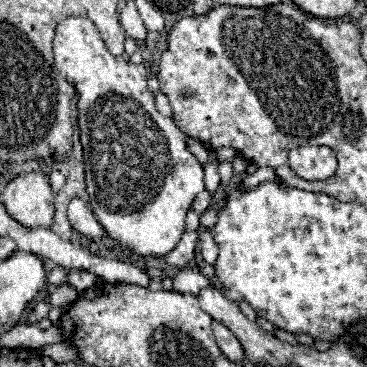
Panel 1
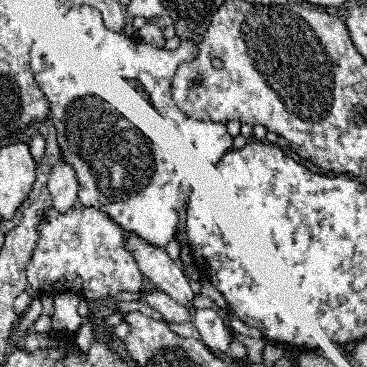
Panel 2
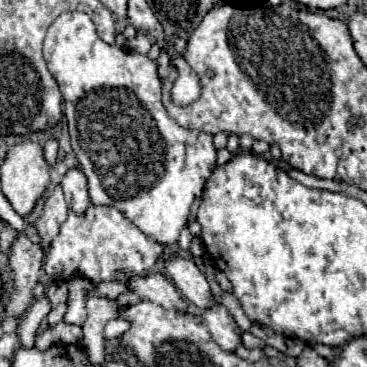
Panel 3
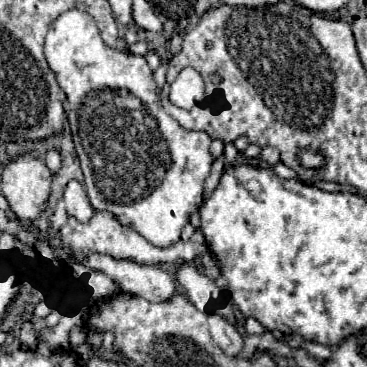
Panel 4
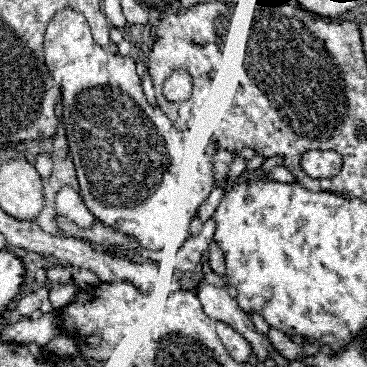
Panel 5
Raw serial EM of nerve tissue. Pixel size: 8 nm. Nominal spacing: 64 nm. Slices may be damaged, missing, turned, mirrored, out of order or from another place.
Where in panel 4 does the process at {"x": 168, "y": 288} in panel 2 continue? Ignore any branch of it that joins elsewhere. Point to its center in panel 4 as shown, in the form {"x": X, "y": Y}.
{"x": 204, "y": 294}

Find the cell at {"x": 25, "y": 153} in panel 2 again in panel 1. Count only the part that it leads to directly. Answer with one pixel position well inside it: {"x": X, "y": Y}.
{"x": 28, "y": 199}

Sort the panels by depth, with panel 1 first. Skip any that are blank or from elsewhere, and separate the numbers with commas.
1, 5, 4, 3, 2

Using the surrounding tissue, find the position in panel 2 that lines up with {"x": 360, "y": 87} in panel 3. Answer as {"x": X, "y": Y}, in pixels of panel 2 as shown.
{"x": 362, "y": 85}

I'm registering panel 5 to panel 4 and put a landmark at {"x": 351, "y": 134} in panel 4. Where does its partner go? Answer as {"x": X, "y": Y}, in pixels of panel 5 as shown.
{"x": 363, "y": 139}

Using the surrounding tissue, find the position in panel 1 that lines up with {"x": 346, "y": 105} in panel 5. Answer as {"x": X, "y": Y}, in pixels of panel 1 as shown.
{"x": 335, "y": 100}

